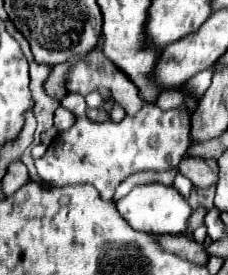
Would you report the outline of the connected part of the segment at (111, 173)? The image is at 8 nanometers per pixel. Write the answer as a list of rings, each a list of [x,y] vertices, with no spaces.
[[[144,105],[134,117],[126,115],[120,123],[114,123],[114,121],[94,123],[88,117],[78,117],[76,123],[68,131],[58,133],[58,137],[50,143],[44,157],[36,161],[36,171],[40,175],[40,181],[48,187],[90,183],[100,193],[100,199],[110,201],[116,187],[128,175],[134,175],[140,171],[168,171],[168,169],[178,167],[180,159],[184,157],[184,151],[190,147],[190,127],[188,127],[186,119],[188,119],[188,115],[182,109],[162,111],[162,109],[150,109],[150,105]]]

